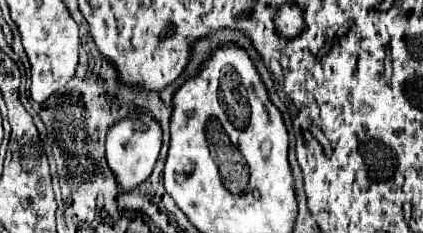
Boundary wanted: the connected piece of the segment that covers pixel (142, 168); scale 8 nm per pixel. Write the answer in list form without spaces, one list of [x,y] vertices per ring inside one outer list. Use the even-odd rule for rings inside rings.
[[[133,114],[129,118],[115,122],[109,128],[109,132],[107,132],[107,164],[115,174],[119,192],[133,190],[151,176],[153,166],[159,156],[159,150],[161,150],[161,136],[163,136],[161,126],[147,114],[143,114],[143,116]]]

